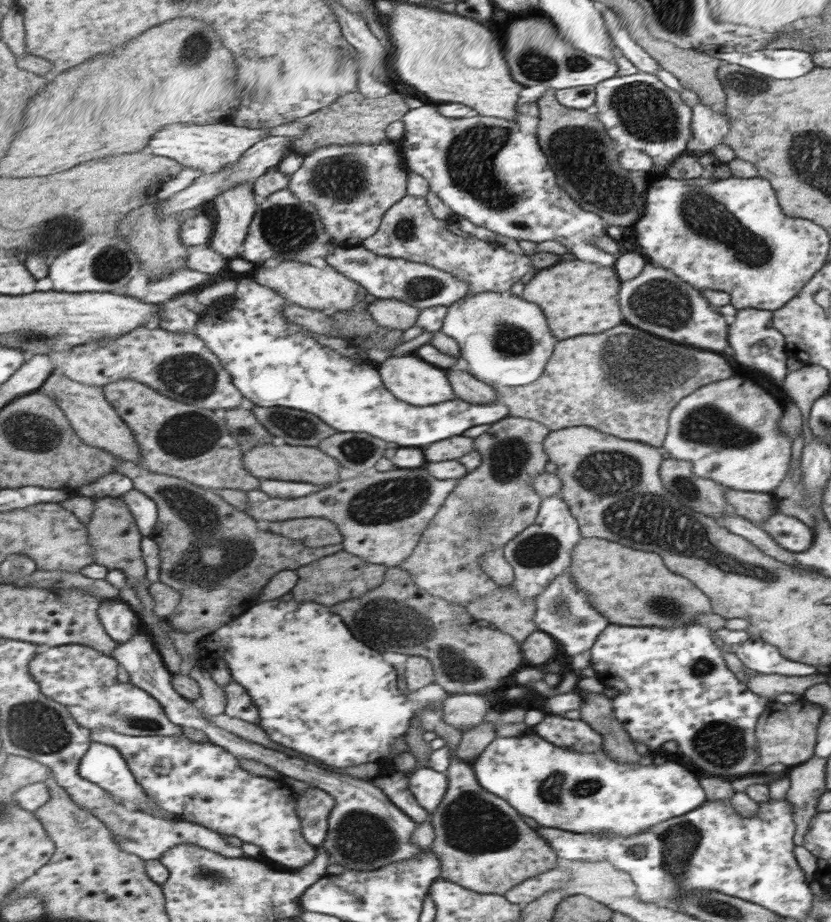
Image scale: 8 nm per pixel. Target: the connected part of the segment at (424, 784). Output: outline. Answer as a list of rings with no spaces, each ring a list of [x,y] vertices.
[[[418,769],[408,776],[407,788],[419,806],[431,814],[443,798],[447,780],[444,774]]]

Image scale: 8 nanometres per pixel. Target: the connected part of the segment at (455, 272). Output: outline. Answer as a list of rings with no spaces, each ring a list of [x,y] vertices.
[[[408,194],[397,201],[397,206],[385,214],[381,230],[373,233],[373,238],[365,242],[365,249],[386,258],[401,258],[408,262],[417,262],[432,268],[447,271],[455,279],[467,282],[469,294],[485,292],[505,293],[527,272],[533,272],[531,259],[504,249],[498,244],[488,243],[463,232],[454,224],[437,220],[426,204],[426,198],[415,198]]]

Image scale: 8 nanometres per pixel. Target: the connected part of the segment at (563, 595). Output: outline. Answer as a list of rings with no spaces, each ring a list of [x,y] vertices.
[[[568,571],[557,574],[545,586],[545,590],[541,590],[541,594],[535,596],[534,602],[536,627],[557,642],[567,656],[577,656],[585,652],[595,644],[597,636],[600,636],[609,625],[608,619],[593,606],[589,594],[585,594],[585,590],[580,590],[576,586]]]

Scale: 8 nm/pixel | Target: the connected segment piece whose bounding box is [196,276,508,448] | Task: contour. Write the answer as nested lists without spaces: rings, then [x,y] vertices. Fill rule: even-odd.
[[[242,276],[242,279],[238,281],[238,288],[233,299],[237,300],[237,302],[231,302],[231,305],[222,308],[223,312],[201,317],[196,332],[197,336],[205,341],[209,350],[217,354],[221,362],[224,363],[225,368],[229,370],[229,374],[232,374],[233,382],[244,395],[245,402],[248,405],[256,405],[259,407],[283,406],[295,410],[304,410],[305,412],[313,413],[321,417],[325,423],[331,425],[331,427],[338,431],[365,432],[371,434],[371,436],[375,436],[375,438],[381,438],[381,440],[385,440],[385,442],[395,442],[397,446],[415,446],[415,448],[427,446],[427,444],[437,442],[437,440],[443,440],[443,438],[457,436],[457,434],[461,434],[463,430],[467,430],[467,428],[471,428],[471,426],[477,426],[477,424],[494,424],[508,416],[508,408],[499,402],[490,403],[489,406],[475,406],[475,404],[467,404],[467,402],[461,402],[461,400],[449,400],[449,402],[443,402],[443,404],[437,404],[437,406],[409,406],[409,404],[405,404],[405,402],[399,402],[399,400],[396,400],[395,396],[389,392],[388,388],[384,386],[383,380],[379,380],[379,374],[377,374],[375,368],[355,362],[357,359],[343,358],[337,351],[326,346],[324,347],[319,344],[317,340],[310,338],[307,334],[303,334],[302,331],[298,330],[298,325],[288,322],[288,318],[285,320],[283,314],[285,314],[285,305],[287,305],[286,299],[281,294],[273,291],[271,287],[262,286],[254,278],[244,278]]]

